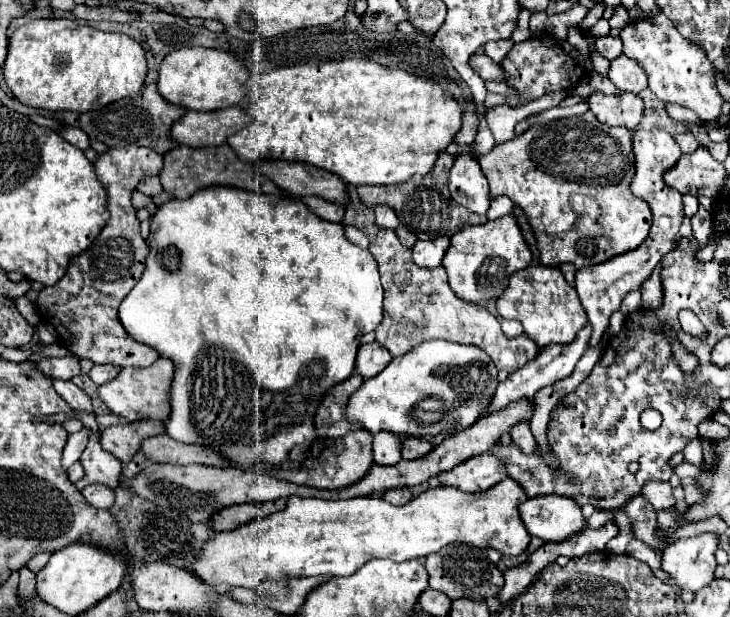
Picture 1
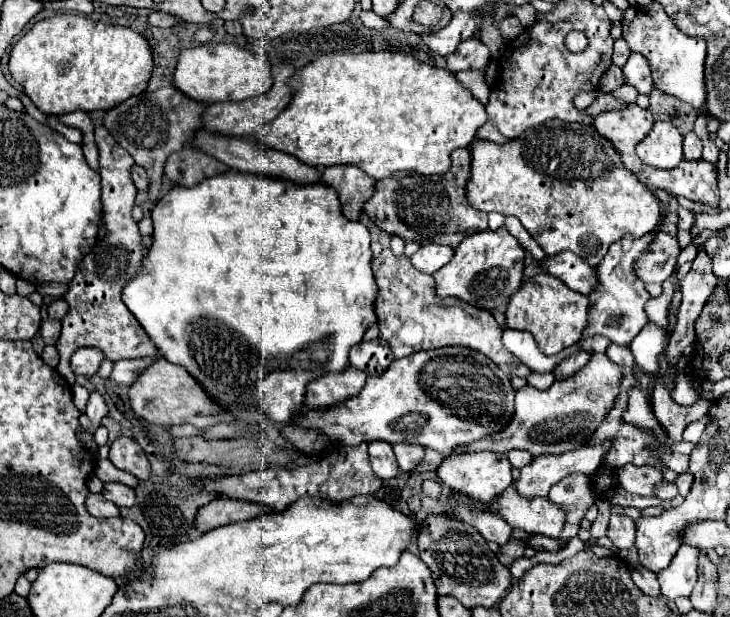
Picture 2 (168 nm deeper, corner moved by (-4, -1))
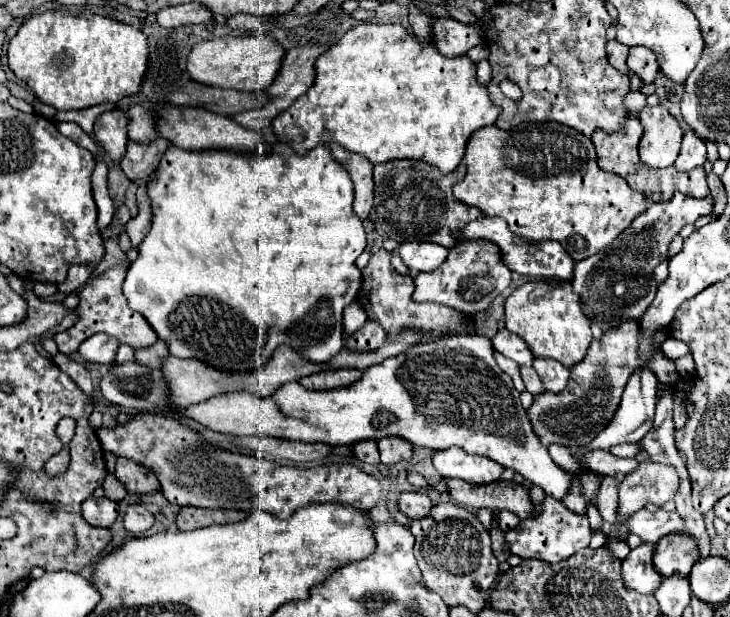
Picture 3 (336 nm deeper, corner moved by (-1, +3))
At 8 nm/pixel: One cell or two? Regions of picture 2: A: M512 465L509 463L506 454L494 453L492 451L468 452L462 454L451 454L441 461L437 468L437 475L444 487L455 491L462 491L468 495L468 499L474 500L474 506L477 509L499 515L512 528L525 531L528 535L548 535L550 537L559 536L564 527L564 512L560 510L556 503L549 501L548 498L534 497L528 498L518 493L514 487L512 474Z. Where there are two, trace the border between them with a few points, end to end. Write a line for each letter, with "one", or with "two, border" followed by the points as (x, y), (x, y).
A: two, border (513, 484), (509, 484), (488, 502), (475, 501)

